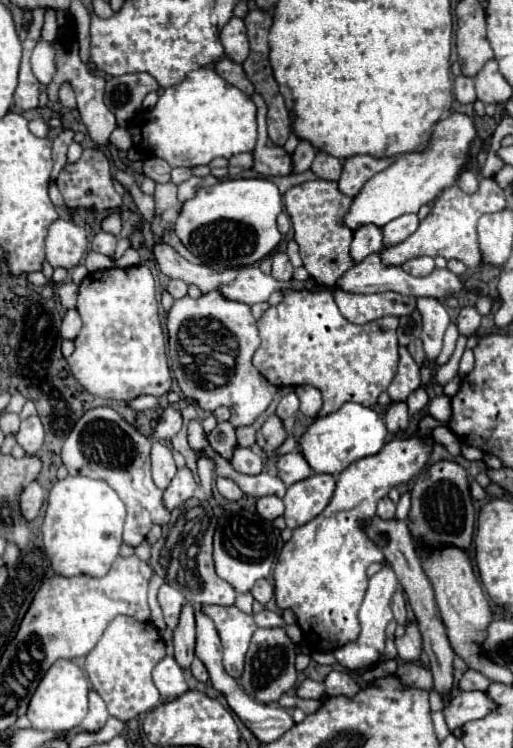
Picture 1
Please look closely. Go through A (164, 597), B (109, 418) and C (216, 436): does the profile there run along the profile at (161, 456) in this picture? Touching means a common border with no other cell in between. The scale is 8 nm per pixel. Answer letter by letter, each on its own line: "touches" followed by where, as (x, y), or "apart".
A: apart
B: touches (150, 468)
C: apart

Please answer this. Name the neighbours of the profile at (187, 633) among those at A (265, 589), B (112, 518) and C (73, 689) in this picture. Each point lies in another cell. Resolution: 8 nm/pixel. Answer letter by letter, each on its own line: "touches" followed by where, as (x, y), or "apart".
A: apart
B: apart
C: apart

